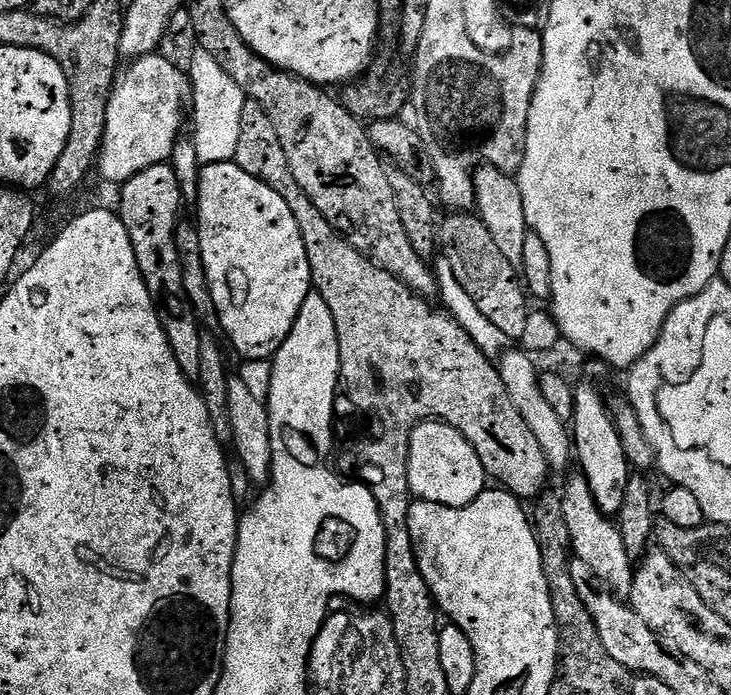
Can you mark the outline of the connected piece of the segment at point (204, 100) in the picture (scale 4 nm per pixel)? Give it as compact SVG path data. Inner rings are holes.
M196 50L190 67L190 139L194 150L198 150L201 165L227 164L235 161L238 150L238 133L242 127L244 91L214 62L214 54Z

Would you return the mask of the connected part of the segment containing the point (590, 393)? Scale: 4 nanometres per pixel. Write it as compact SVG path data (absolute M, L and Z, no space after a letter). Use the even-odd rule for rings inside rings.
M579 384L575 385L576 405L574 406L574 418L570 422L570 431L573 441L576 445L574 448L574 460L578 465L581 464L582 474L588 479L590 490L594 494L594 500L598 503L599 509L603 513L611 516L619 515L622 510L622 500L626 498L626 482L630 475L630 465L626 458L626 450L622 446L622 438L618 434L616 424L612 420L609 401L604 401L604 396L600 393L600 388L596 384Z

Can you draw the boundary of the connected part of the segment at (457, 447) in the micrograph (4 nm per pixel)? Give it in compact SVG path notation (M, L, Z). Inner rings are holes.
M439 420L416 425L408 443L408 487L417 500L461 508L486 491L486 473L474 446L457 428Z

